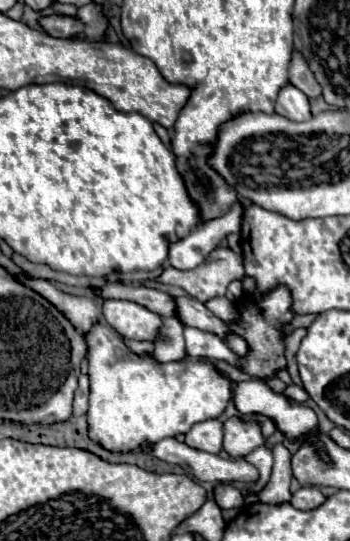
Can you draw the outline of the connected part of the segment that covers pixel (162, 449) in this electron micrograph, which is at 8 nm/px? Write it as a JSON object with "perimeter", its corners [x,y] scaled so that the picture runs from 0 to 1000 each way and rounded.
{"perimeter":[[[494,808],[460,811],[449,819],[403,819],[397,826],[409,837],[426,837],[460,852],[517,860],[540,878],[557,878],[569,889],[609,889],[609,893],[654,893],[654,889],[694,889],[694,893],[729,893],[740,885],[740,874],[723,860],[711,860],[700,848],[637,848],[609,837],[586,837],[569,830],[551,830]]]}

